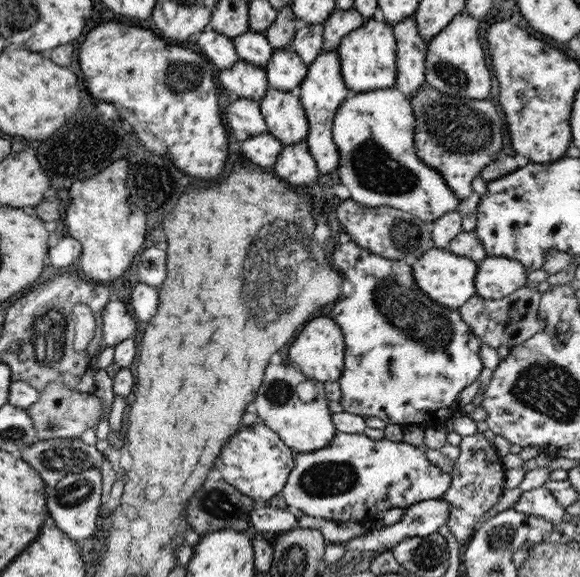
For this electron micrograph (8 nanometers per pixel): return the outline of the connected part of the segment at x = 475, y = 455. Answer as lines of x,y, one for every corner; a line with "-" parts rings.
481,433
463,436
458,447
459,457
454,460
449,473
450,486
440,498
450,505
447,528
462,548
467,545
477,521
493,508
501,496
504,490
505,469
501,457

